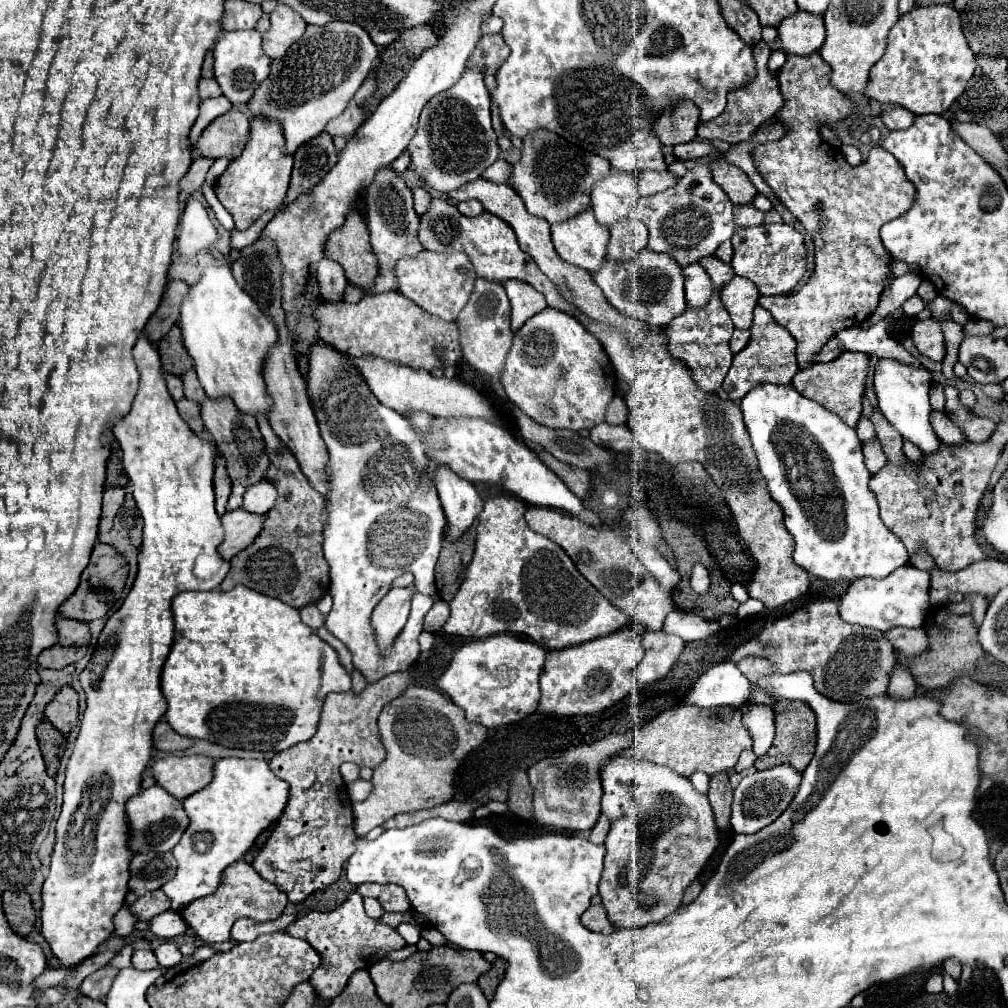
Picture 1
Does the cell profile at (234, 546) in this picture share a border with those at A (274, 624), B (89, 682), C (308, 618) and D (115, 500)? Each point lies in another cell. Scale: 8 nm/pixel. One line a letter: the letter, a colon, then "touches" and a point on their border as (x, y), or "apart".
A: apart
B: touches (220, 541)
C: apart
D: apart

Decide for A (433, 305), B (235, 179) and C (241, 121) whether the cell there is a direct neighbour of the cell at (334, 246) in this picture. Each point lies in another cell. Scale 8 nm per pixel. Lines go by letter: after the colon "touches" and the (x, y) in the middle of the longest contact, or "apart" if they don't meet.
A: apart
B: apart
C: apart

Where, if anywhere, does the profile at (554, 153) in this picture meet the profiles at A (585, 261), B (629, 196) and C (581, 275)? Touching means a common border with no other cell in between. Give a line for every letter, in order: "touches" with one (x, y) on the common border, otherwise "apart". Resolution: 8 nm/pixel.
A: touches (569, 217)
B: touches (595, 184)
C: touches (525, 204)

